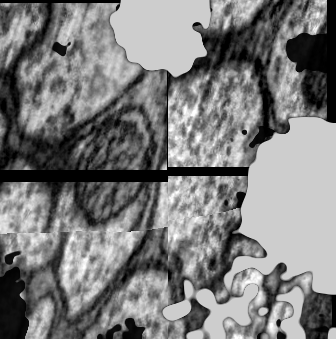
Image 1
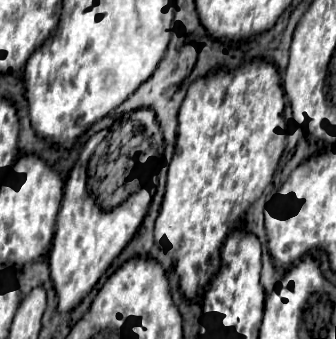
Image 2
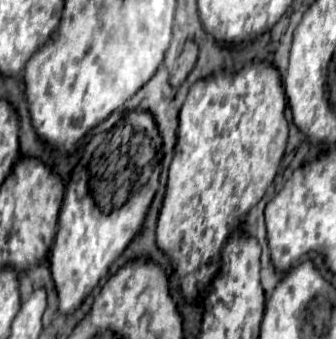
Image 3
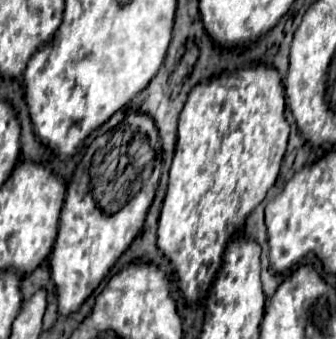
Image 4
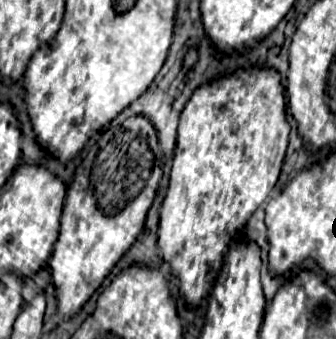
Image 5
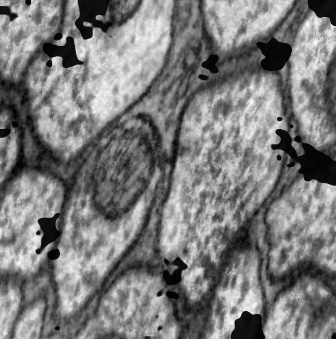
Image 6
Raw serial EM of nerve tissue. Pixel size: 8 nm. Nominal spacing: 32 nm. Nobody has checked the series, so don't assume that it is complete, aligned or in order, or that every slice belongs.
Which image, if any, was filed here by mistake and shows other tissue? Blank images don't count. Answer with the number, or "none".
none

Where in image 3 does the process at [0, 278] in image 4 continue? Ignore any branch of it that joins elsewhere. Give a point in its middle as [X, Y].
[2, 303]

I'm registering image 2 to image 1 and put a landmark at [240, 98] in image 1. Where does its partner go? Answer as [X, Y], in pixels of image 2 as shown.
[259, 99]

